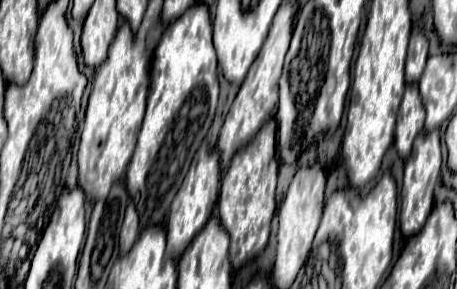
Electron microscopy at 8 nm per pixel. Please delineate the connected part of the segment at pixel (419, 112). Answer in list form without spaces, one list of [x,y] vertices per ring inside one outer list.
[[[405,85],[395,127],[395,149],[403,159],[407,159],[407,155],[411,153],[413,139],[423,129],[423,121],[425,121],[425,109],[421,103],[419,89],[417,85]]]

